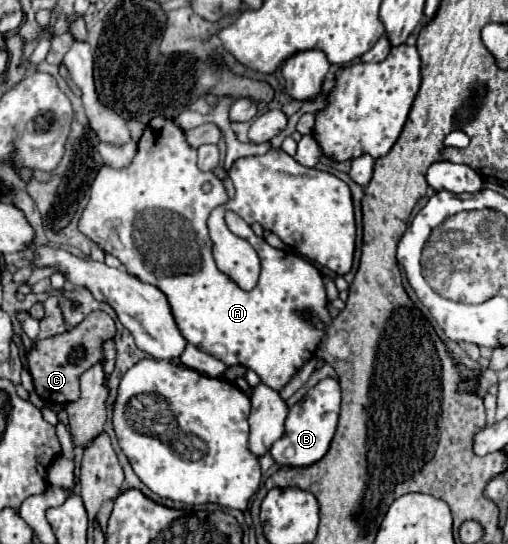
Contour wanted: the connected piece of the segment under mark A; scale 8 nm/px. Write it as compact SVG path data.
M154 118L144 130L144 136L138 144L138 154L128 170L112 170L108 166L100 168L90 188L90 202L80 218L80 232L94 240L104 252L116 256L126 266L130 276L162 290L162 294L168 298L172 316L182 336L192 346L218 358L226 366L240 364L254 370L266 386L280 392L302 368L302 364L314 358L314 352L322 340L322 330L318 330L312 320L320 320L322 324L328 324L332 320L326 308L324 278L310 260L292 252L272 248L264 238L258 238L238 214L226 212L228 228L236 232L236 236L248 240L262 262L258 284L250 292L238 288L230 276L222 274L216 268L216 262L212 258L212 240L206 226L210 212L226 200L228 194L214 172L202 172L196 166L196 150L188 146L184 132L166 118Z

